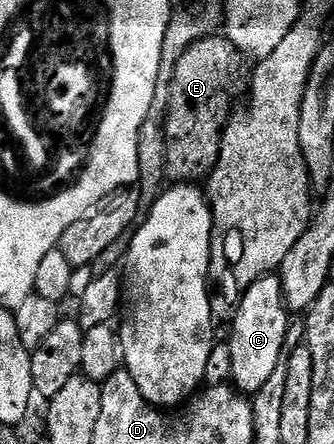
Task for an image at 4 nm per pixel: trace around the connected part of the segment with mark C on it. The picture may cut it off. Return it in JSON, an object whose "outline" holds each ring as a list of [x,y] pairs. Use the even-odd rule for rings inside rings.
{"outline":[[[278,277],[259,278],[243,293],[234,311],[235,323],[231,326],[231,377],[236,390],[247,396],[254,396],[269,381],[269,376],[284,357],[289,329],[289,311],[283,300],[283,285]]]}

